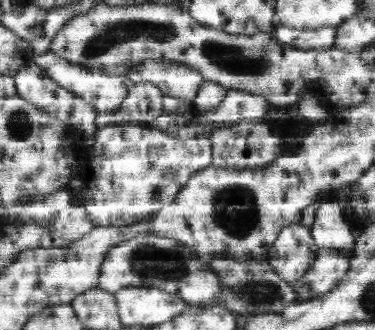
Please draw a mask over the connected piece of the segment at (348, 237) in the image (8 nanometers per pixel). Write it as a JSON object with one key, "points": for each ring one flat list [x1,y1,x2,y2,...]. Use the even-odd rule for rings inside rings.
{"points":[[326,202,315,207,318,214,312,226,312,238,316,246,319,249,333,249,340,252,348,252,350,249,352,253,356,240,352,238,352,228,348,228,340,204]]}

